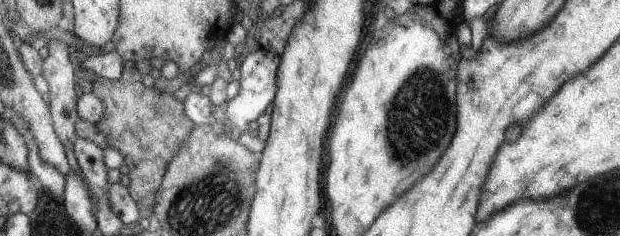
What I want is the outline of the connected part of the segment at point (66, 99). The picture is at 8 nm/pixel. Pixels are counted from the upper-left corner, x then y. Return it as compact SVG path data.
M52 37L48 42L50 55L43 60L43 76L48 81L50 91L48 94L51 104L51 113L55 119L55 129L62 141L77 141L74 133L74 123L78 121L76 115L76 101L78 95L74 95L74 65L70 61L70 49L68 45Z

